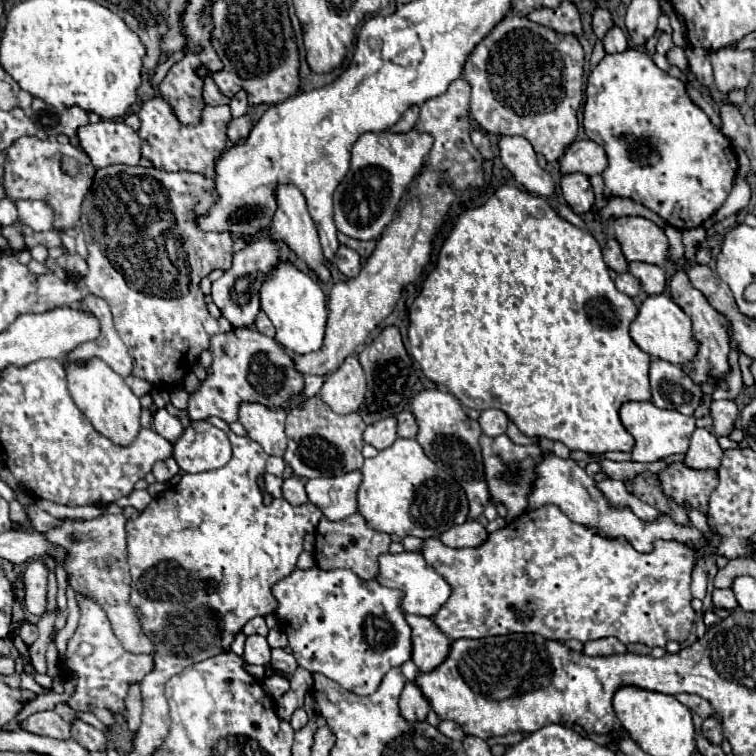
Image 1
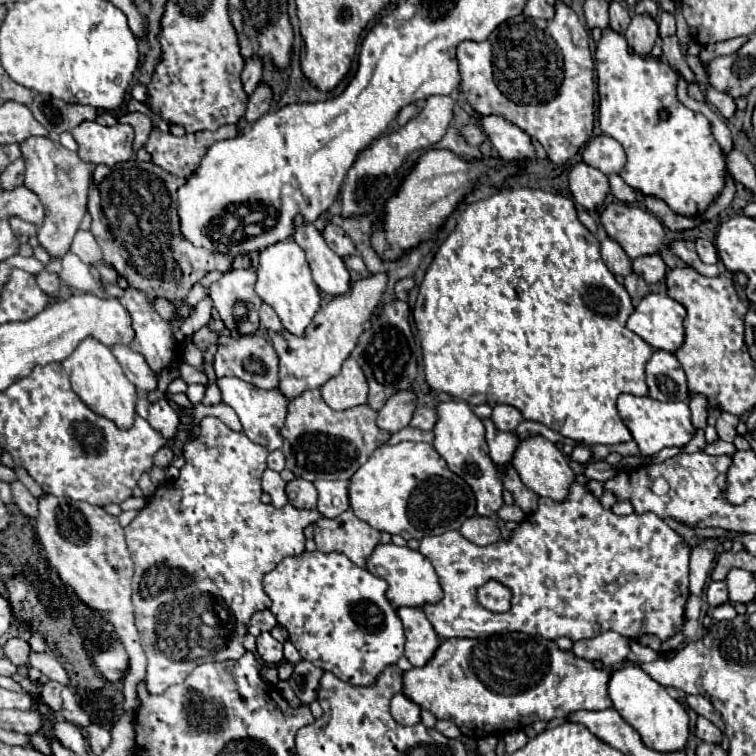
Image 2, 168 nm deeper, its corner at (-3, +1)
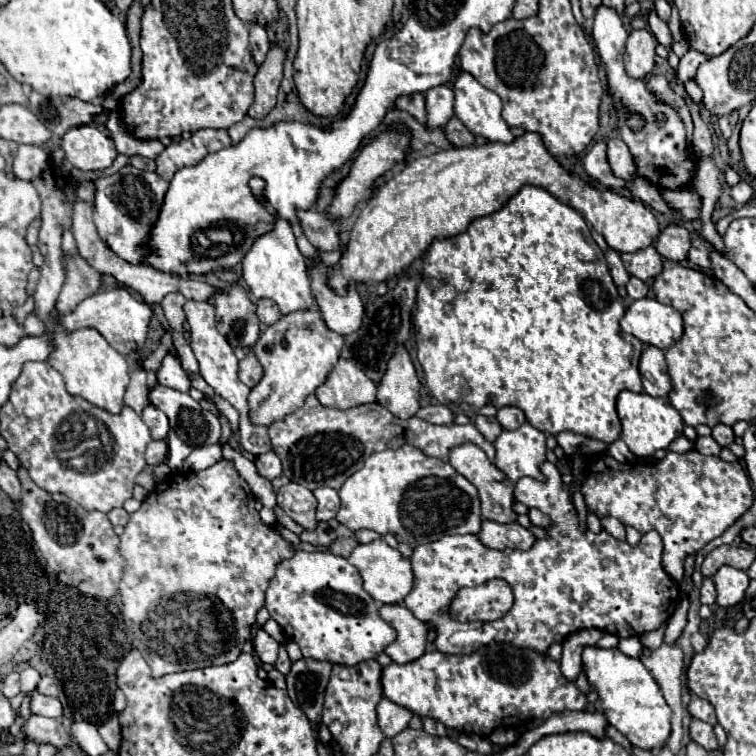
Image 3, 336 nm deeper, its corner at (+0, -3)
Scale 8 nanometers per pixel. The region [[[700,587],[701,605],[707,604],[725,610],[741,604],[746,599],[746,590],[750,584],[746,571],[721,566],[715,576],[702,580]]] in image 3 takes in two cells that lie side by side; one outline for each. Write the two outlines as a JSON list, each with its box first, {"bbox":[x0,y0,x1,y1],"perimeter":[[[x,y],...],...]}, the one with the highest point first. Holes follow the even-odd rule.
[{"bbox":[712,565,750,611],"perimeter":[[[725,565],[717,570],[712,579],[717,590],[716,606],[724,611],[741,604],[747,598],[750,579],[746,571]]]},{"bbox":[700,577,717,608],"perimeter":[[[712,577],[705,578],[702,580],[702,585],[700,587],[700,601],[701,605],[707,604],[712,608],[715,608],[717,602],[717,590],[715,587],[715,582],[713,582]]]}]

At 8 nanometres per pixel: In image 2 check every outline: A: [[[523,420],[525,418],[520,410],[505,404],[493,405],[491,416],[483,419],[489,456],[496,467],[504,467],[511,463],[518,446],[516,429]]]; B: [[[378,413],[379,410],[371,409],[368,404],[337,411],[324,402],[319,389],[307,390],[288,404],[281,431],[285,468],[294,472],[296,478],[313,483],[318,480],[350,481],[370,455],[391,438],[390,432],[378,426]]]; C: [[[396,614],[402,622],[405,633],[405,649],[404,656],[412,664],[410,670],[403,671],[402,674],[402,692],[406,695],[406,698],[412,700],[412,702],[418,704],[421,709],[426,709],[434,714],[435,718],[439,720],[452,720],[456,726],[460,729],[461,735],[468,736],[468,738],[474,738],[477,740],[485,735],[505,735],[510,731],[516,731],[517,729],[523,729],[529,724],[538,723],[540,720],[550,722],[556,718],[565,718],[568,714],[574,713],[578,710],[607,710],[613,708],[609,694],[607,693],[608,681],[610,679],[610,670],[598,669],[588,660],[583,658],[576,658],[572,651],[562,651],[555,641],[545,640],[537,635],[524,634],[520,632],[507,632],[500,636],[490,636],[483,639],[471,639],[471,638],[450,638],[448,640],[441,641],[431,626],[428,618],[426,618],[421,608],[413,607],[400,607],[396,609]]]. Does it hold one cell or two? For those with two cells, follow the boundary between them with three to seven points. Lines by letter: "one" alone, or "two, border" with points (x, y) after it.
A: two, border (489, 418), (499, 429), (515, 433)
B: one
C: two, border (441, 641), (426, 663), (421, 666), (412, 667)

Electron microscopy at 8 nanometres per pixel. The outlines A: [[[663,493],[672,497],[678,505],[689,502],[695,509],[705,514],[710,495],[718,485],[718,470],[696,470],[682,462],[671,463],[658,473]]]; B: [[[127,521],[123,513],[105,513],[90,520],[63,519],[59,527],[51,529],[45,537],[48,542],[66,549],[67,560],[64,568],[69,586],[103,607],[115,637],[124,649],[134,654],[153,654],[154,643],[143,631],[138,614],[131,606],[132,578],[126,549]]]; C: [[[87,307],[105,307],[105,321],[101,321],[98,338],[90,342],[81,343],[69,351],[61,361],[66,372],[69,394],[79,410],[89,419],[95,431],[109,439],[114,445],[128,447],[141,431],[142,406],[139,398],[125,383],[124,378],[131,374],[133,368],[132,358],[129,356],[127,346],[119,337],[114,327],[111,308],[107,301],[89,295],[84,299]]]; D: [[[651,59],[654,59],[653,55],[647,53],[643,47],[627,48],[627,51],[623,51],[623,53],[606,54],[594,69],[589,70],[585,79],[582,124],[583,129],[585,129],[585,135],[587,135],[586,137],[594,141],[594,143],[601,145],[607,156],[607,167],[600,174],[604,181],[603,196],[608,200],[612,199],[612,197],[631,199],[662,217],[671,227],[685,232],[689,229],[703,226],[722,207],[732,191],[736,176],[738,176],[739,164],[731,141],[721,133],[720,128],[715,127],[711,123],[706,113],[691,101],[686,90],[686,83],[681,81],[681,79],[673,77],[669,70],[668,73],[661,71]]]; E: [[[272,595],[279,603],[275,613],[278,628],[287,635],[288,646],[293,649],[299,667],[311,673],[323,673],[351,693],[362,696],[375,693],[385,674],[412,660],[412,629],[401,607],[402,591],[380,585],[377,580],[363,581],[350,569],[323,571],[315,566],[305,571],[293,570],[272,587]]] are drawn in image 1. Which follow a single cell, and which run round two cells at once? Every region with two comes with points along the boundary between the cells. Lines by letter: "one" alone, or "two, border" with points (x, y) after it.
A: one
B: one
C: two, border (65, 365), (79, 365), (97, 357), (123, 378)
D: one
E: one

